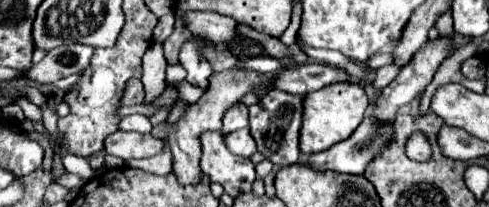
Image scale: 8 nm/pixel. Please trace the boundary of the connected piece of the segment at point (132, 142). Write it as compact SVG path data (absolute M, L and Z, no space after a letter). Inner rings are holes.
M116 131L104 139L104 151L124 161L142 159L160 153L164 143L152 135L140 135L136 131Z

